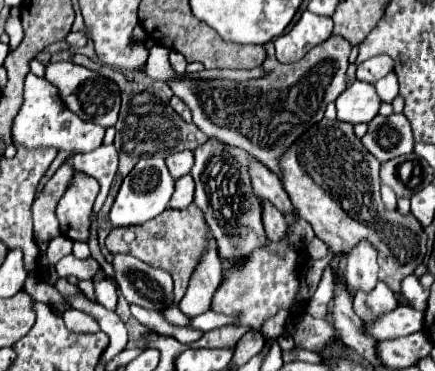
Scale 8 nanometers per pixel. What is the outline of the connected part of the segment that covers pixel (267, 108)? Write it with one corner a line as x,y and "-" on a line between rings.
330,37
294,65
278,63
272,43
266,43
264,47
268,59
262,67
268,69
268,75
244,83
228,79
190,79
186,77
186,59
180,53
170,51
174,77
168,85
172,93
192,109
194,123
200,131
208,137
216,135
228,145
246,149
256,161
280,177
280,155
284,155
288,145
292,145
308,127
316,125
324,117
326,105
336,101
346,89
346,69
352,47
346,39

